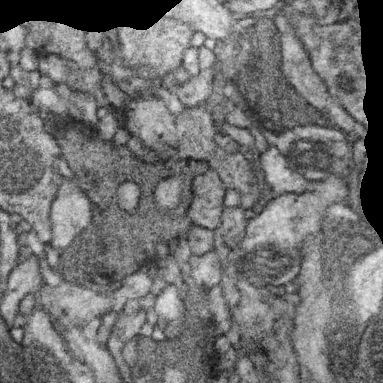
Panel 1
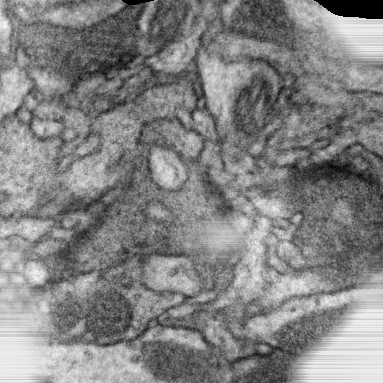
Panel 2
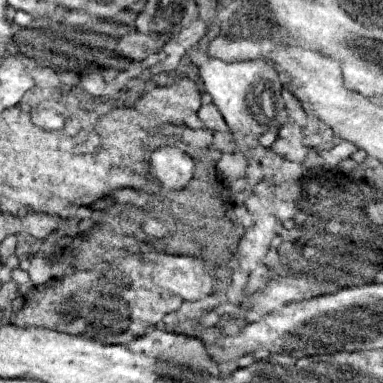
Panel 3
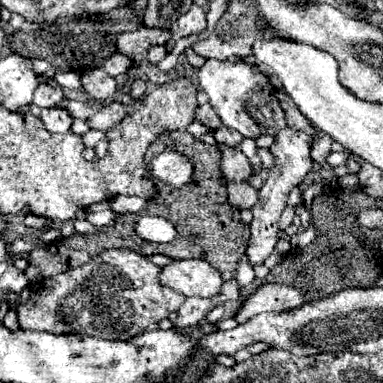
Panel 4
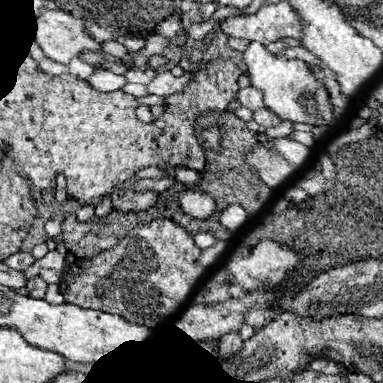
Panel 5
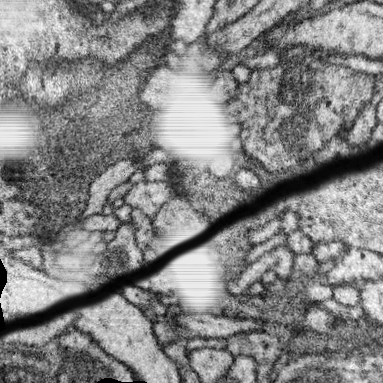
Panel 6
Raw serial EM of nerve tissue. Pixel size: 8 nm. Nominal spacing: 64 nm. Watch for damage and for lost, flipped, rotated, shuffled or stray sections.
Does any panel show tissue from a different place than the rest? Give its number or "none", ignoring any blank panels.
none

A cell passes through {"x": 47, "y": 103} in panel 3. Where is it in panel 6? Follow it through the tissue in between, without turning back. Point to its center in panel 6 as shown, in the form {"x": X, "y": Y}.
{"x": 305, "y": 264}

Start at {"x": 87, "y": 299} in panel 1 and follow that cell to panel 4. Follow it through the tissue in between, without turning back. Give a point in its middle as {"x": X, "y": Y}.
{"x": 292, "y": 156}

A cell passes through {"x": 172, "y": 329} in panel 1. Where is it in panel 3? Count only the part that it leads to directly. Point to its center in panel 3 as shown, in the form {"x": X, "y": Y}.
{"x": 285, "y": 211}

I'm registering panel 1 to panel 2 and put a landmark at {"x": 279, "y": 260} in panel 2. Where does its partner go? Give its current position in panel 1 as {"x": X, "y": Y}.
{"x": 110, "y": 326}

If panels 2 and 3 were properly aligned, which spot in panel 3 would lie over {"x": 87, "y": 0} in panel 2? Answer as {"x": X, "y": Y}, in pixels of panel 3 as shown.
{"x": 86, "y": 2}

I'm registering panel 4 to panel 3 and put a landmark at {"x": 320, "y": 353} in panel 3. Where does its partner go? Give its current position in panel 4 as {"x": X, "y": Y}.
{"x": 321, "y": 353}

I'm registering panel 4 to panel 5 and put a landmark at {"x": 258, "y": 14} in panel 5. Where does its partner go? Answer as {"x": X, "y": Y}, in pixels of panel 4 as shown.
{"x": 213, "y": 32}

